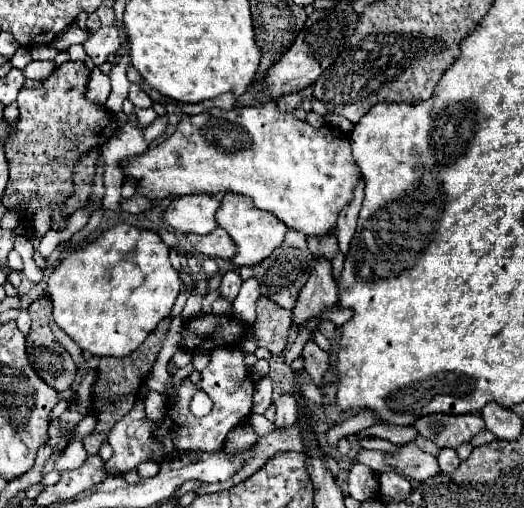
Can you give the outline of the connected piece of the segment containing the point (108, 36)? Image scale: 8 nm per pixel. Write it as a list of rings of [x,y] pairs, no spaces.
[[[103,26],[97,32],[89,32],[87,40],[83,42],[83,48],[93,58],[95,64],[103,64],[119,48],[117,28],[115,26]]]

